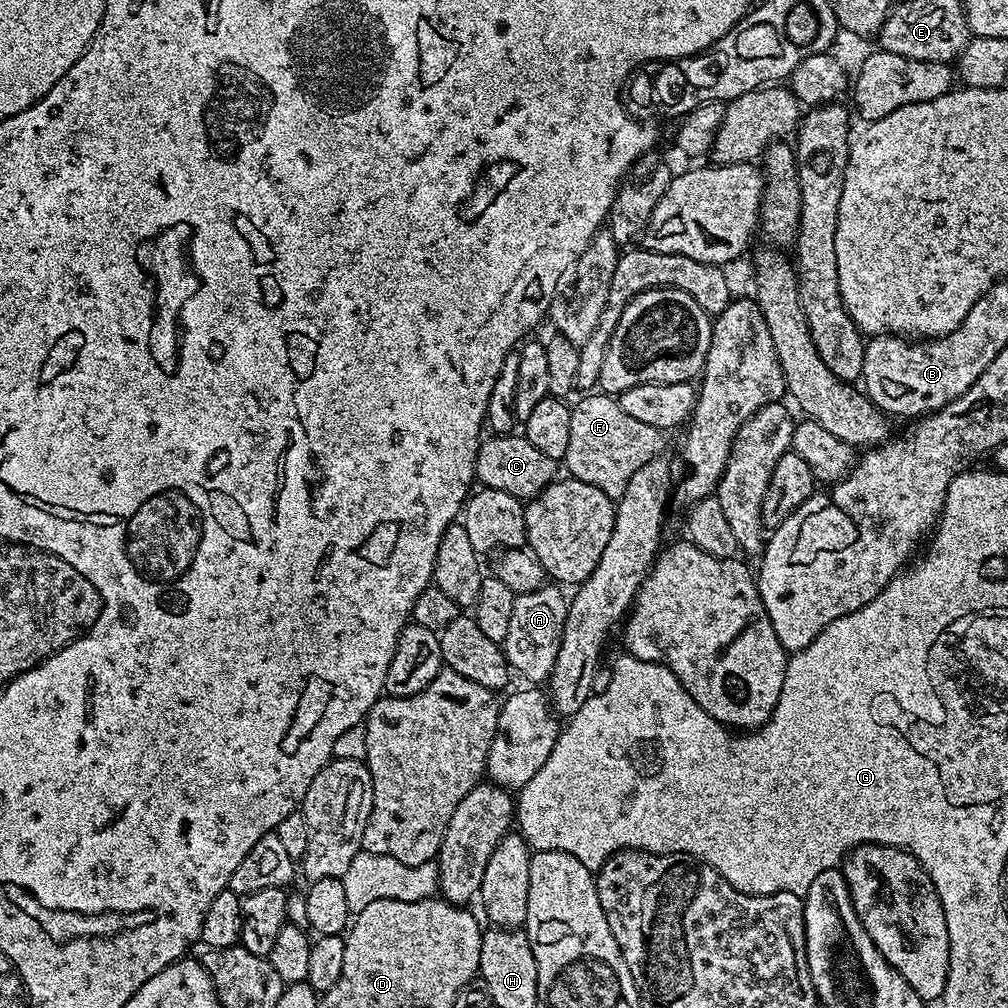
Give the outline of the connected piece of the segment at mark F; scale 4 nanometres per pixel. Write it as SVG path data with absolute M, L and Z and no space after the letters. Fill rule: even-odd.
M611 395L581 396L584 397L577 404L571 405L570 446L566 446L563 467L568 467L571 479L590 482L590 486L598 486L606 495L618 498L626 490L626 482L634 478L634 472L661 455L661 429L630 418L619 399Z

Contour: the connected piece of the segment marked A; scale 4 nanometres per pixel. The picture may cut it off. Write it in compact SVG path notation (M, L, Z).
M548 582L530 594L517 596L514 602L514 611L510 617L510 634L506 634L502 647L509 669L515 675L517 672L518 675L525 676L528 679L525 681L547 681L550 670L554 670L554 658L558 658L569 601L569 597L563 596L559 590L561 591L555 583Z

